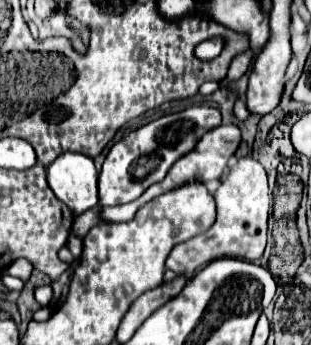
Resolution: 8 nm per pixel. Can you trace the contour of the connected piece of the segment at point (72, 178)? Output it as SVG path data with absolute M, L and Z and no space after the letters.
M65 151L51 165L45 167L47 183L51 191L73 213L85 213L93 209L97 201L97 169L93 159L81 153Z

